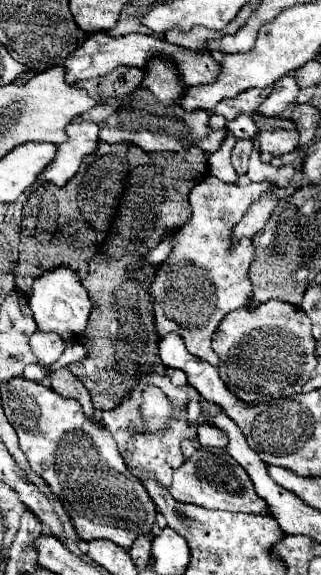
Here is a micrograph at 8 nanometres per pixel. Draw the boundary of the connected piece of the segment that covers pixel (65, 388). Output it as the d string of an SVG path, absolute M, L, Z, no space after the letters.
M62 367L62 369L52 371L50 373L50 379L52 379L52 389L54 391L58 391L64 397L78 399L82 403L84 413L88 417L94 417L94 407L92 407L92 399L88 395L88 389L84 387L84 383L72 371L68 371L68 367Z

